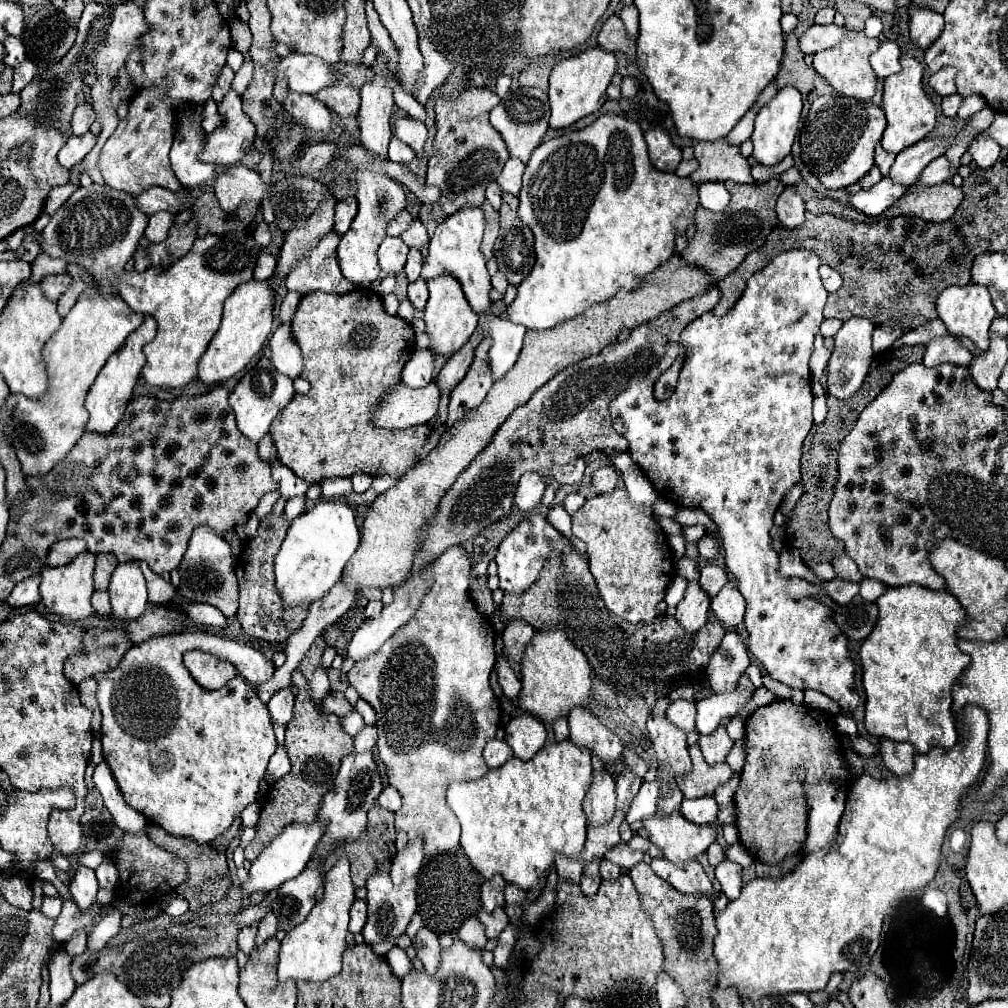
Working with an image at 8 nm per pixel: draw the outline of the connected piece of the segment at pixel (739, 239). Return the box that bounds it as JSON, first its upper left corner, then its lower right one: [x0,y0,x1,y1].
[682,177,786,279]

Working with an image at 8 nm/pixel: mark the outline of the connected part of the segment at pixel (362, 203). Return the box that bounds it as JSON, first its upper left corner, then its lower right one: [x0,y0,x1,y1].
[338,169,406,285]

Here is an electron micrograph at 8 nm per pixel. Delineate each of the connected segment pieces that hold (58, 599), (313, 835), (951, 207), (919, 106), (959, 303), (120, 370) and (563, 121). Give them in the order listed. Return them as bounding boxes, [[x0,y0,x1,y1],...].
[[40,551,96,623],[242,823,326,897],[886,181,964,223],[882,55,938,153],[936,283,998,351],[86,315,156,433],[548,45,618,129]]

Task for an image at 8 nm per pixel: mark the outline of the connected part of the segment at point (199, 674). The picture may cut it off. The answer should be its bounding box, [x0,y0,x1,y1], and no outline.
[184,649,236,689]

